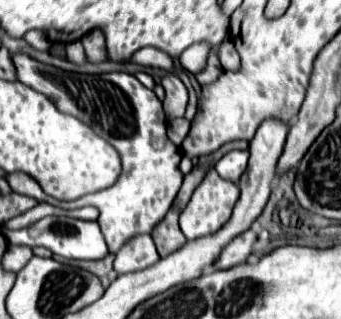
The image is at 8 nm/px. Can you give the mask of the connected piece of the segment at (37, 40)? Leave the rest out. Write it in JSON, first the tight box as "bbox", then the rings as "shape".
{"bbox":[24,30,51,51],"shape":[[[30,30],[24,35],[25,40],[37,50],[48,51],[51,47],[46,35],[38,30]]]}

